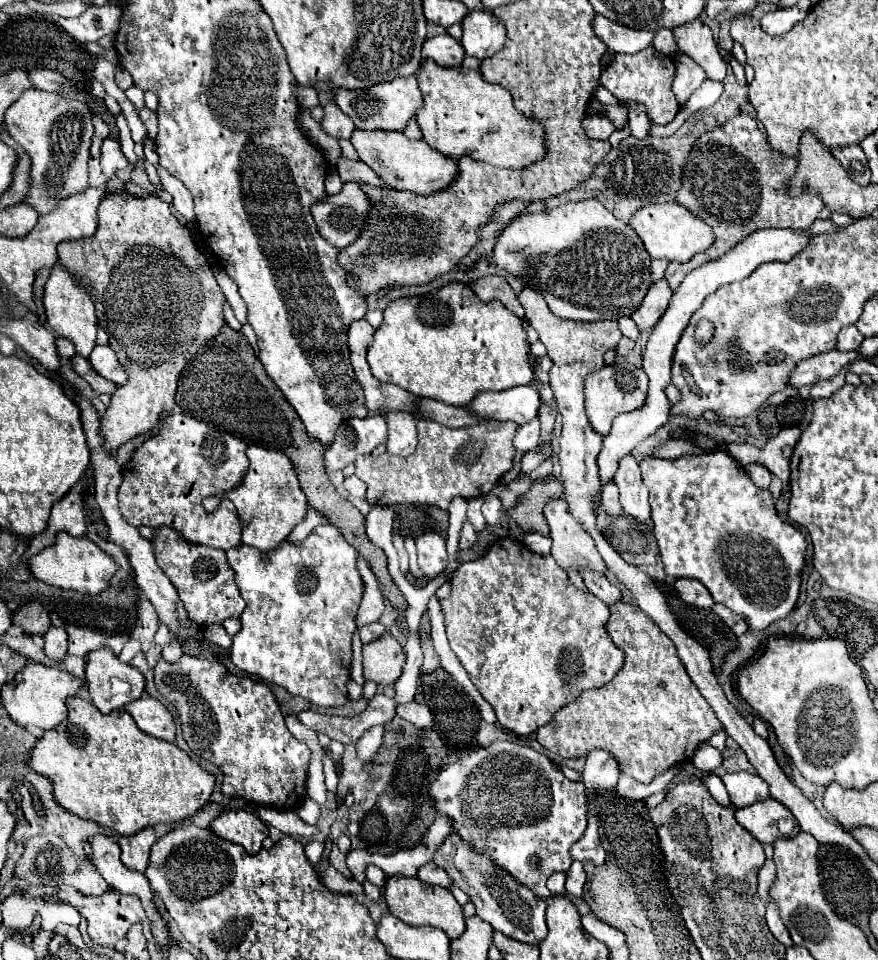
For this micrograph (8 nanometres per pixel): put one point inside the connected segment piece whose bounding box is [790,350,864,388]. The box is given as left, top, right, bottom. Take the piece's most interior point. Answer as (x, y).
(824, 366)

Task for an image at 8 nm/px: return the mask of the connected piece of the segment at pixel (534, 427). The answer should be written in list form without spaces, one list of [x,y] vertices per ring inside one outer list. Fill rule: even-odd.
[[[538,418],[520,426],[520,430],[514,436],[514,446],[518,452],[534,450],[538,446],[538,442],[540,442],[540,420]]]

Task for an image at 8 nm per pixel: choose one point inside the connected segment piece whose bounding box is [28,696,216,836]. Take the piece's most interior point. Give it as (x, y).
(104, 768)

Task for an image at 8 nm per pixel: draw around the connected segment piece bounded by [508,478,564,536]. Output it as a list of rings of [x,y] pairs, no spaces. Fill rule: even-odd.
[[[546,478],[536,482],[520,500],[518,506],[514,506],[508,514],[520,524],[520,528],[540,532],[542,536],[548,536],[548,524],[544,520],[542,508],[552,498],[562,496],[564,486],[556,478]]]

